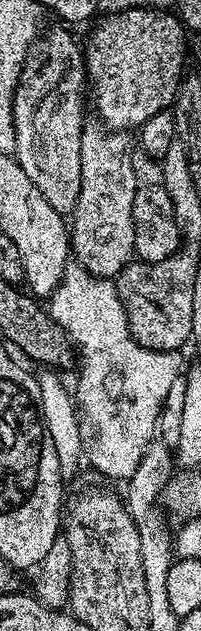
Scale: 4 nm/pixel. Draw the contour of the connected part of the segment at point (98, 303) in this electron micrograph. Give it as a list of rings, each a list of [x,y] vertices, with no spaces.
[[[80,266],[68,267],[67,272],[61,278],[61,282],[57,286],[57,290],[51,293],[49,297],[49,313],[52,319],[55,320],[57,326],[64,331],[64,333],[74,344],[77,349],[77,371],[79,370],[79,396],[77,392],[77,408],[81,413],[82,423],[85,425],[86,431],[89,435],[85,440],[85,456],[91,464],[103,476],[108,476],[111,480],[120,480],[126,482],[131,479],[133,470],[137,470],[137,466],[141,462],[141,458],[145,454],[148,444],[152,443],[154,434],[156,435],[157,429],[161,424],[161,417],[163,415],[163,403],[169,394],[169,389],[173,387],[173,381],[181,375],[184,371],[185,363],[183,364],[182,351],[178,352],[158,352],[157,350],[149,350],[145,346],[141,346],[131,336],[129,330],[129,322],[125,314],[125,306],[121,302],[118,292],[115,291],[114,283],[110,279],[99,279],[89,272],[89,270]]]

